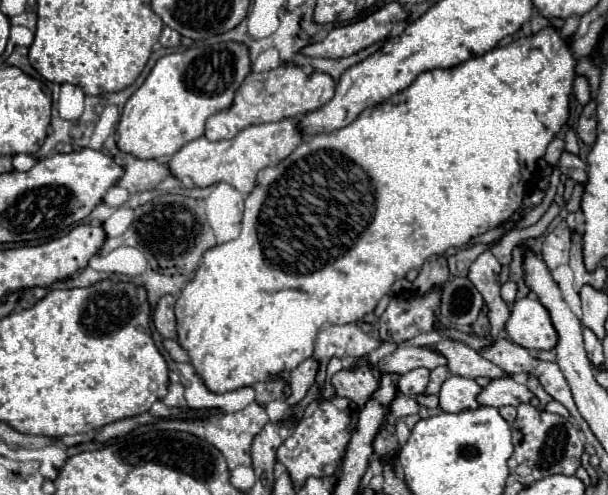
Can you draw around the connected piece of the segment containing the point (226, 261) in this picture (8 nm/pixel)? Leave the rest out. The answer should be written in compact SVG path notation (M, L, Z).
M546 27L532 37L516 39L506 47L496 47L452 69L426 71L404 91L362 111L350 125L332 133L310 135L284 161L274 167L260 169L256 177L256 187L246 197L240 235L234 241L210 247L204 253L200 267L182 289L174 309L178 319L178 343L188 351L190 363L194 365L194 369L198 369L198 375L204 379L206 387L214 393L226 393L246 385L254 385L258 381L274 379L280 373L296 369L304 359L312 357L314 339L318 335L318 329L326 321L338 321L340 325L356 323L366 313L372 313L376 309L378 301L390 291L394 281L406 277L406 273L412 269L420 269L426 257L434 253L442 255L450 247L462 247L470 239L506 221L522 205L522 199L526 195L526 183L530 183L530 177L534 175L534 171L538 171L536 161L544 155L548 143L568 121L568 101L574 81L574 65L576 59L572 57L568 41L560 35L560 31Z

